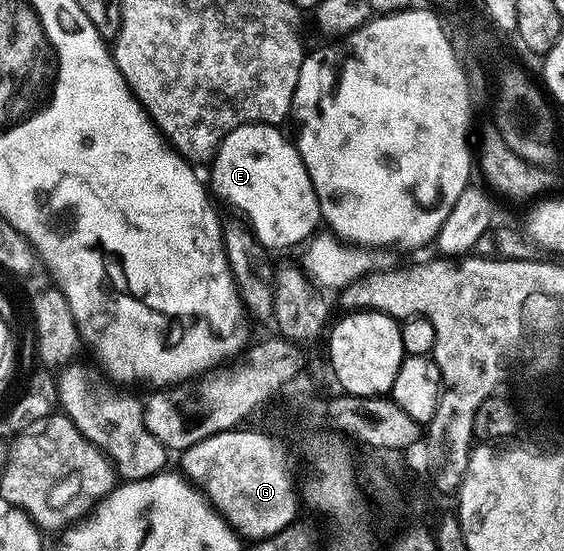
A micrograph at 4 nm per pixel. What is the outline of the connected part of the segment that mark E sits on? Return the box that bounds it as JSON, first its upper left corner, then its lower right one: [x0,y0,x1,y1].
[207,125,322,251]

